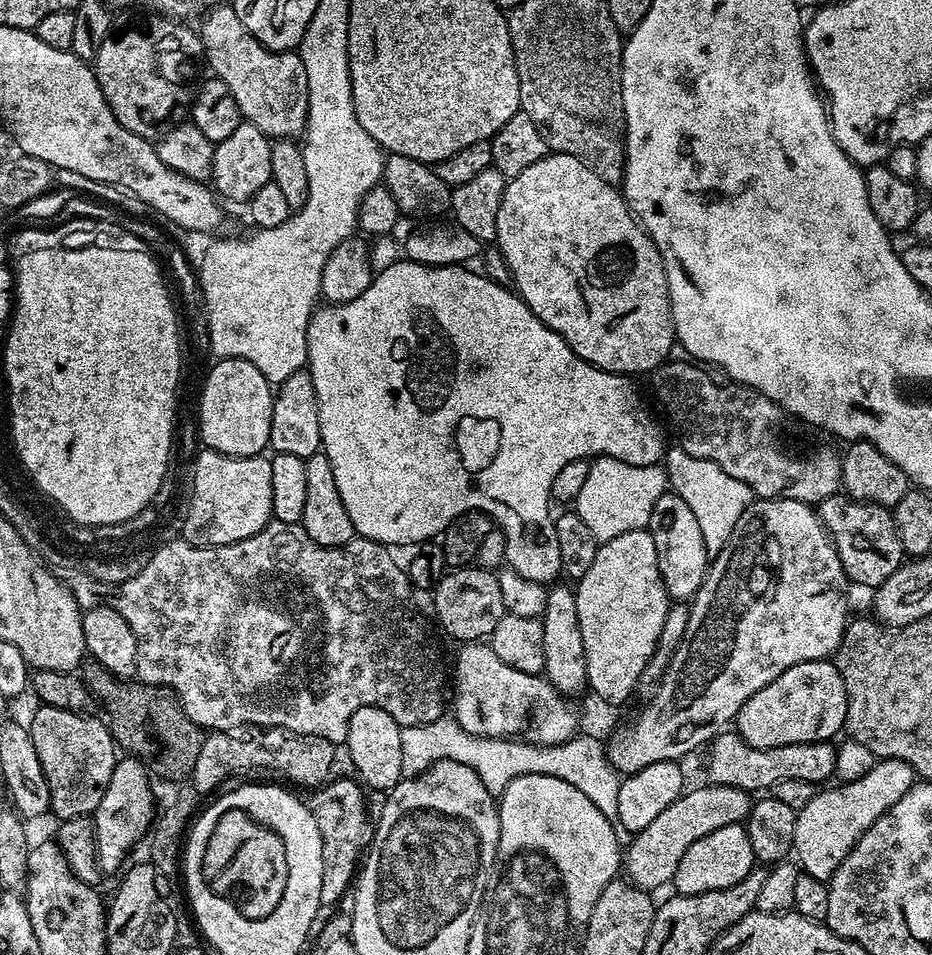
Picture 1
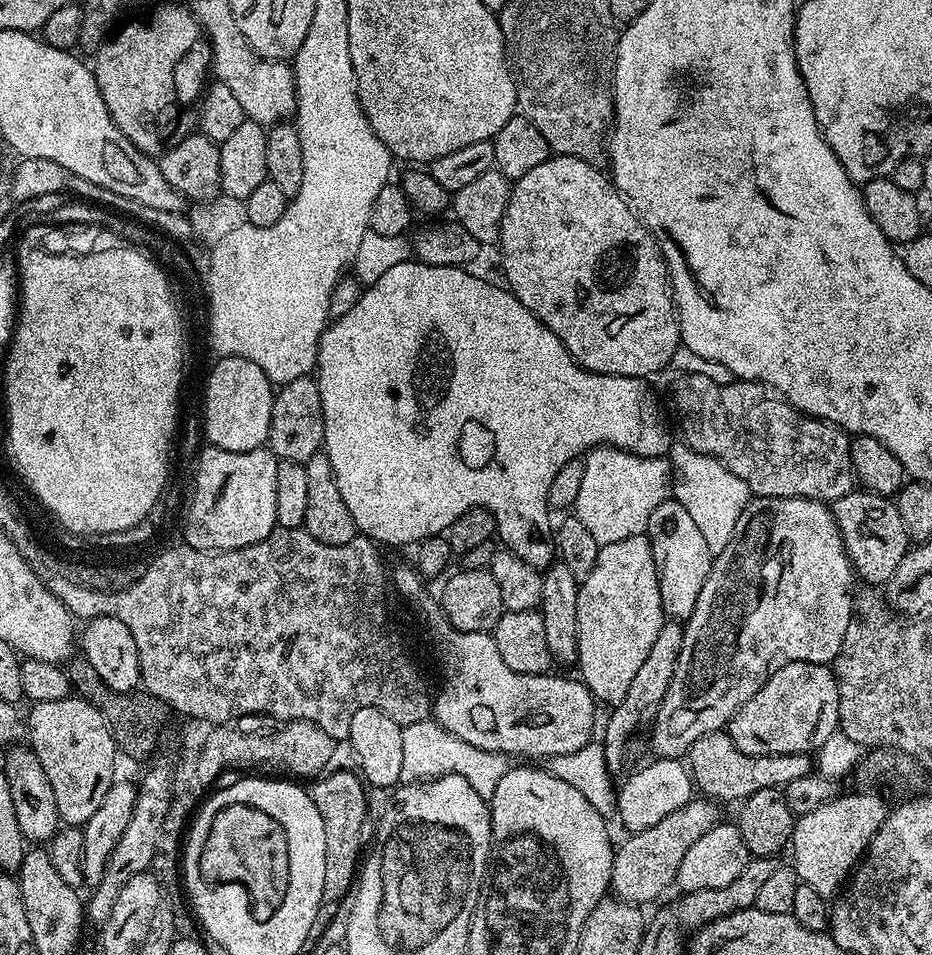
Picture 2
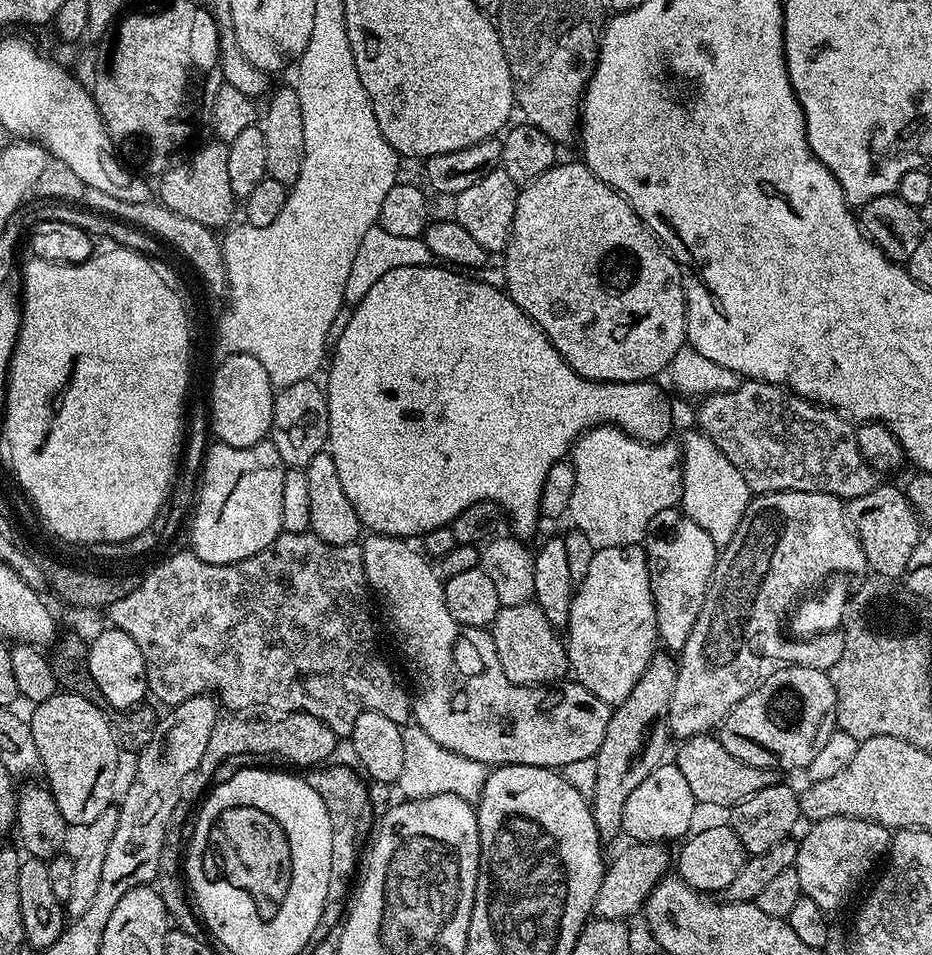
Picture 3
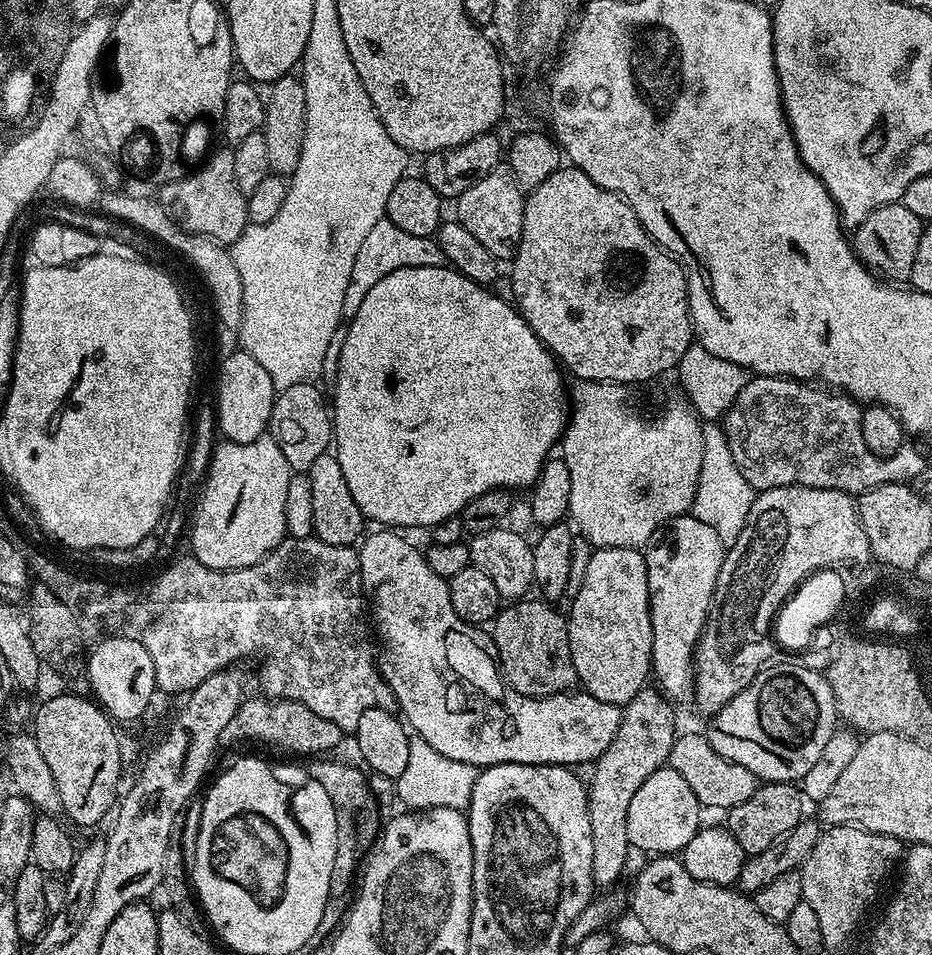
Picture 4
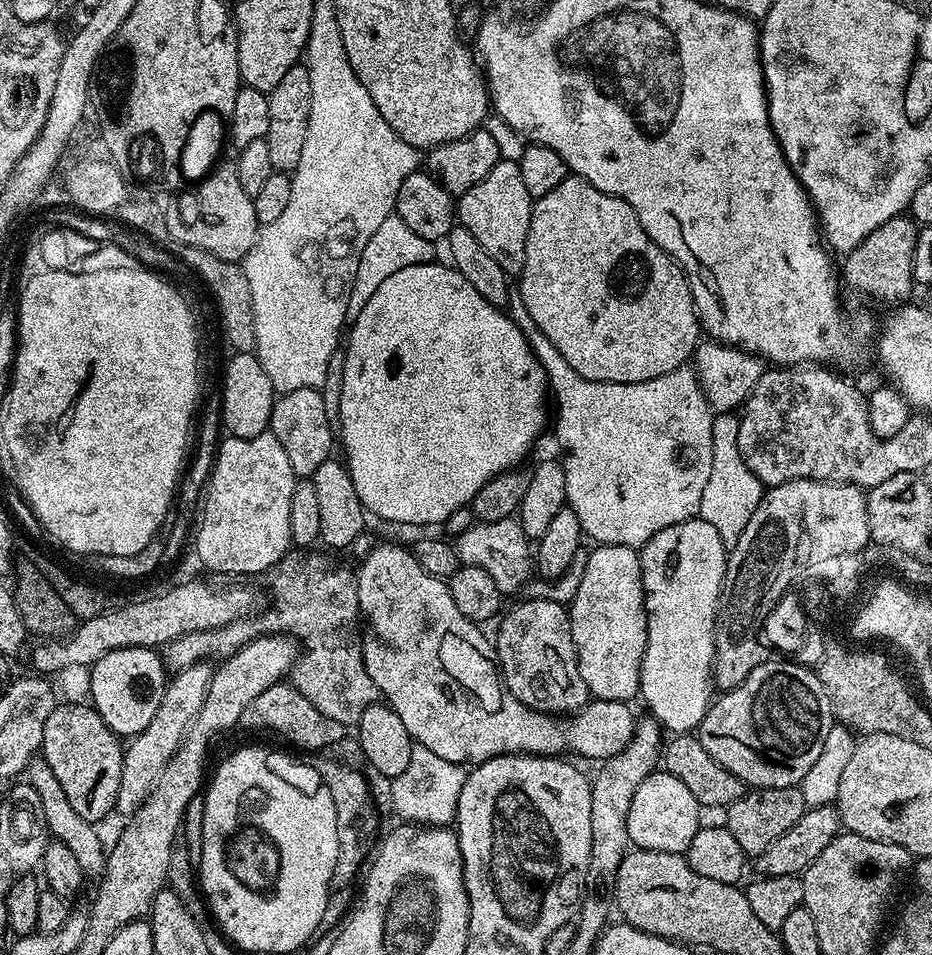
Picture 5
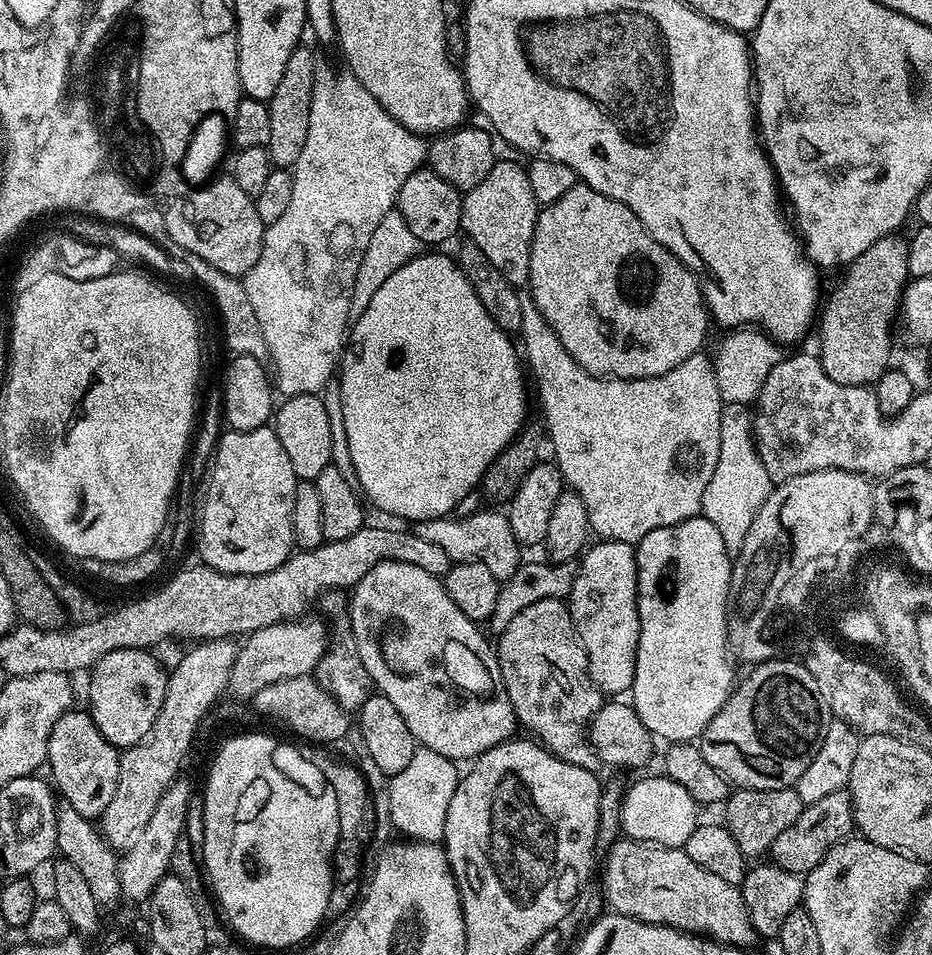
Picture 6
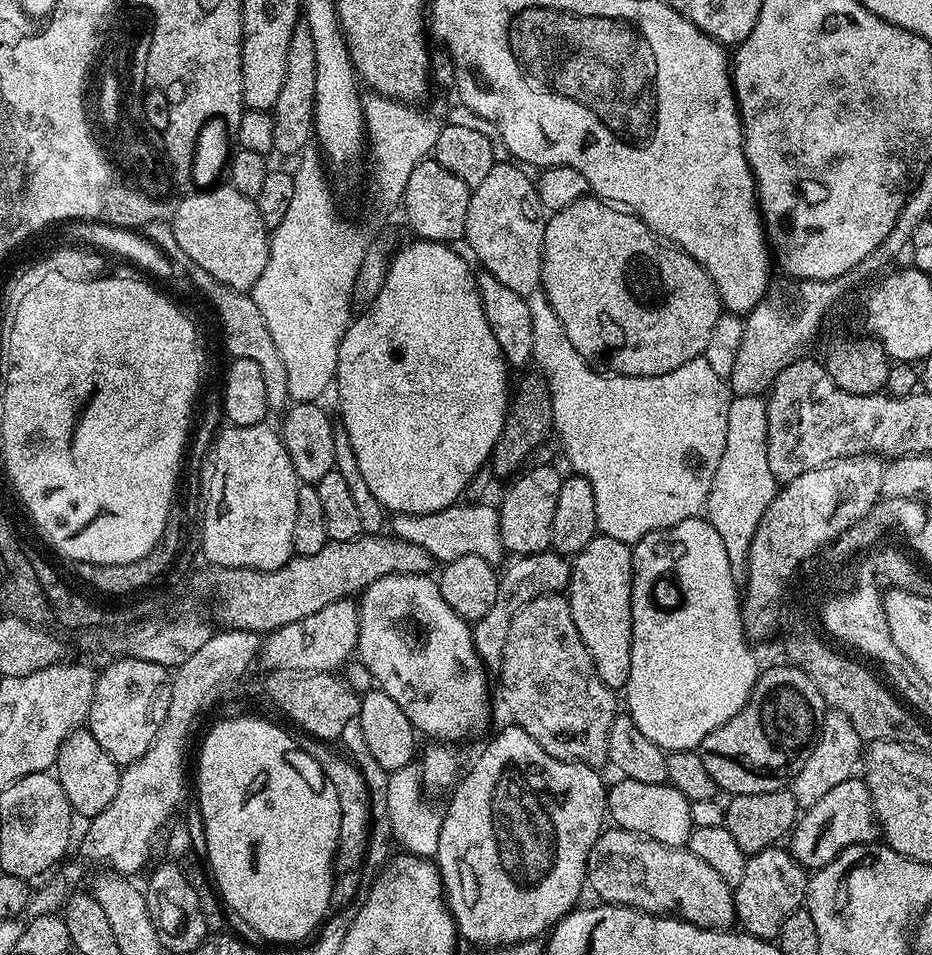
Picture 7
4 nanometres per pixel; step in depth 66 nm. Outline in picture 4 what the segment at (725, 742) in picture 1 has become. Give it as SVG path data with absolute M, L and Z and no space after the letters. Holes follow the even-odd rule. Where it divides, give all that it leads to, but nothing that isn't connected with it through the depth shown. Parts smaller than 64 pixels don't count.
M681 731L676 737L674 746L668 755L667 767L678 770L682 774L683 780L690 785L690 790L694 790L694 798L705 809L721 808L727 810L738 806L738 802L746 802L750 794L758 787L758 781L746 766L738 766L738 762L730 762L710 746L707 735L696 732Z

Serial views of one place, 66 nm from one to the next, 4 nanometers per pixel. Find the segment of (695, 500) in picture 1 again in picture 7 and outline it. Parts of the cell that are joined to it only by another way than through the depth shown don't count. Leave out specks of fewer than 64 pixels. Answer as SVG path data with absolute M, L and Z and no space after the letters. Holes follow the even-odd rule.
M733 395L730 411L726 414L726 450L722 452L722 462L718 462L718 470L714 474L714 482L710 486L706 518L718 530L722 543L726 546L726 558L730 558L733 573L739 574L745 568L750 554L750 542L766 514L778 491L778 482L770 472L768 457L768 427L766 426L767 399L759 396Z

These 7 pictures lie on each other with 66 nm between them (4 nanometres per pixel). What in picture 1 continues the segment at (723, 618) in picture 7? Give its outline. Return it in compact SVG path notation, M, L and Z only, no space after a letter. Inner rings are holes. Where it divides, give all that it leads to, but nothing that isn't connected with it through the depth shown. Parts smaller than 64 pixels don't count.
M668 490L650 514L646 531L654 538L654 550L658 550L658 570L669 597L676 602L688 602L696 595L708 573L710 558L706 554L706 542L702 542L702 529L694 519L690 506L682 502L675 492Z

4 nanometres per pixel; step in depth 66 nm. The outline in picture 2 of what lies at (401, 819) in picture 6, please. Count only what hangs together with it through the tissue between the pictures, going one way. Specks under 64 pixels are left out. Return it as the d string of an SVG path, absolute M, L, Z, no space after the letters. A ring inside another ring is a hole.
M435 719L419 720L402 727L402 774L401 781L415 784L425 780L434 780L437 776L458 774L464 776L483 800L491 801L494 790L498 790L498 782L508 773L509 757L499 752L478 750L466 742L462 742L454 734L450 734L436 723Z

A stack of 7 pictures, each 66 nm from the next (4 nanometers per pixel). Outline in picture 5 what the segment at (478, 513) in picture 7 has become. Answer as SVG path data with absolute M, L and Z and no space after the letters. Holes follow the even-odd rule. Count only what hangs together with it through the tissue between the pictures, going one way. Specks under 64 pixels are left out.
M507 516L498 522L475 522L462 535L455 537L454 545L461 563L486 570L502 596L518 591L532 574L530 537L522 530L519 519Z

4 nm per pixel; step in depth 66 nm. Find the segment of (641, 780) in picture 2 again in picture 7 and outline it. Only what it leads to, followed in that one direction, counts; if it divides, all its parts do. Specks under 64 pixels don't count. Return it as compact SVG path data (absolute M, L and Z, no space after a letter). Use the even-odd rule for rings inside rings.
M625 778L608 788L607 815L618 828L642 834L654 842L675 848L685 847L693 830L692 805L677 788L665 782L651 784Z

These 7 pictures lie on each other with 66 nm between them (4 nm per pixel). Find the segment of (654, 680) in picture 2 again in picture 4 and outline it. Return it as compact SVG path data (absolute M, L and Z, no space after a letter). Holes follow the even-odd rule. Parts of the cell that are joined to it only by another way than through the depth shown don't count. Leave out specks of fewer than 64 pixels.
M646 686L629 704L623 705L620 714L620 725L617 733L614 734L610 746L600 757L594 761L592 772L592 781L587 781L588 790L588 813L590 814L590 842L594 845L594 866L592 867L592 883L597 889L608 890L613 887L612 884L624 872L624 867L628 864L628 852L630 845L628 835L626 834L626 814L630 814L630 801L638 791L638 786L654 774L654 770L665 767L668 763L668 755L674 746L678 735L676 728L676 716L672 713L673 705L667 696L655 687Z

